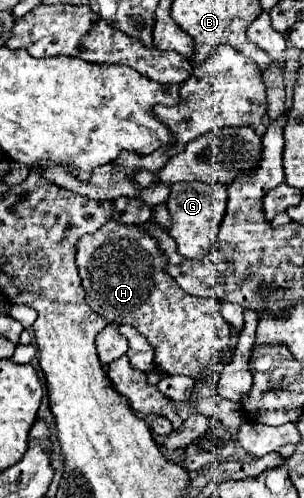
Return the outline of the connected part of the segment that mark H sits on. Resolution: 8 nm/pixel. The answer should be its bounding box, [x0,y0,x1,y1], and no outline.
[77,220,233,378]

